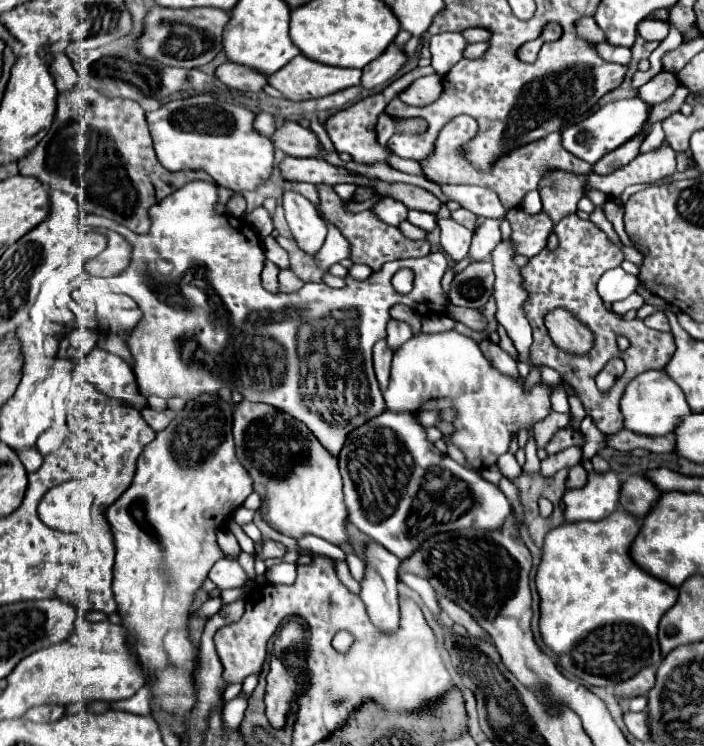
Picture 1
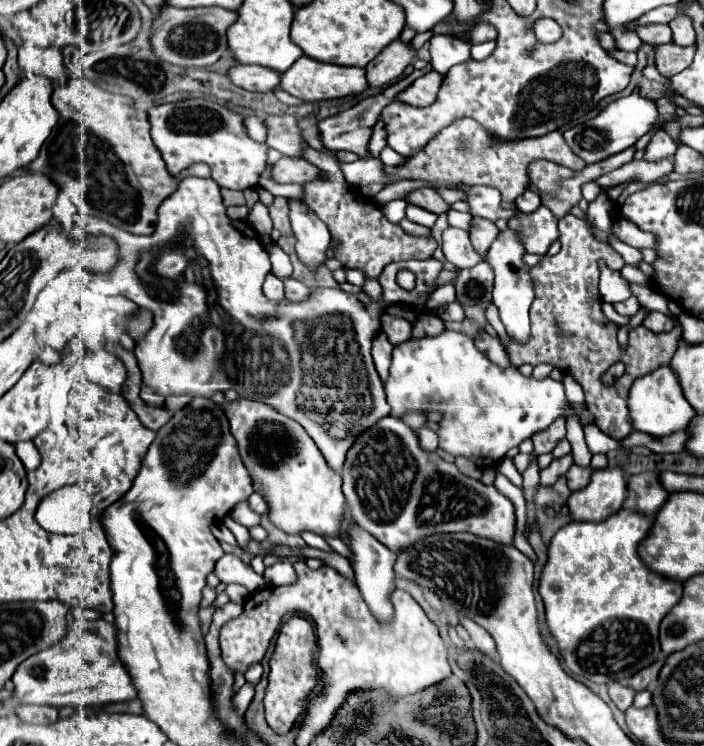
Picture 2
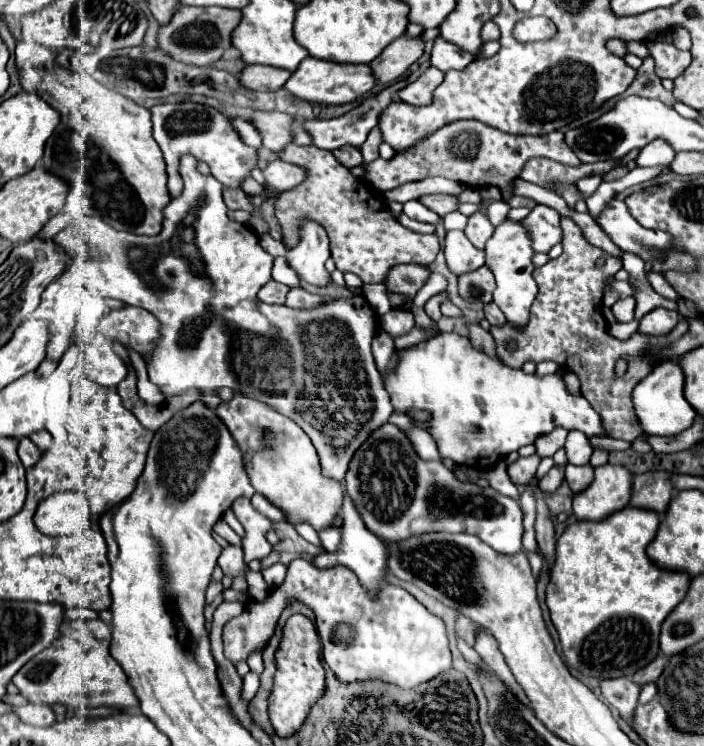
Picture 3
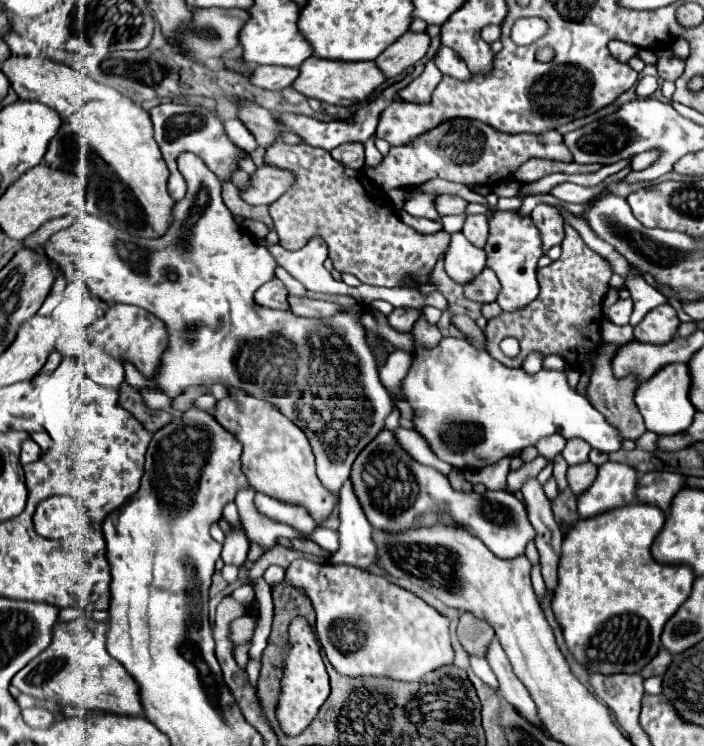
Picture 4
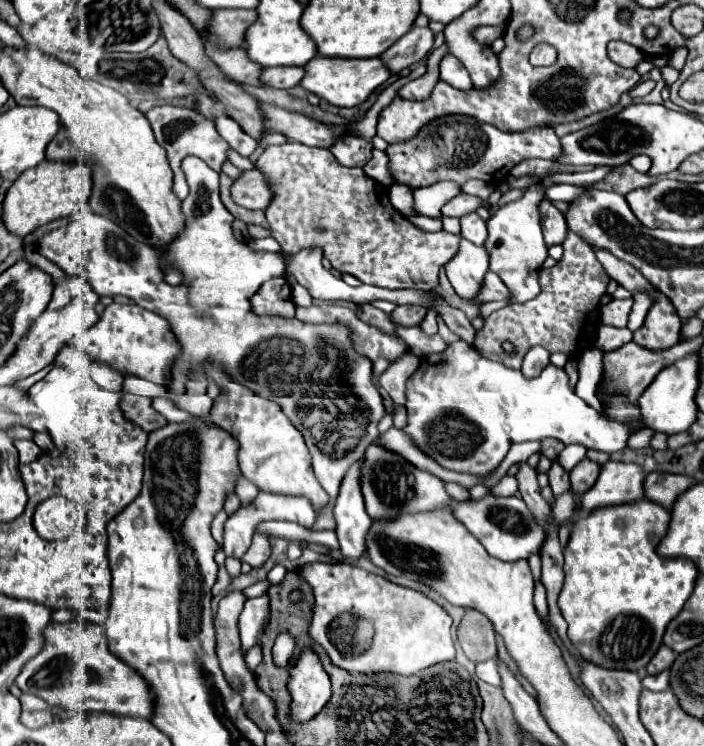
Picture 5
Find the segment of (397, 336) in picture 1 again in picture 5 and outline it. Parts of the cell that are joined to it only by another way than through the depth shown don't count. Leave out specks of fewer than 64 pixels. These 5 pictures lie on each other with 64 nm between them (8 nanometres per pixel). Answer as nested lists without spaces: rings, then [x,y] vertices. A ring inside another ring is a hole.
[[[404,304],[404,306],[398,306],[394,312],[392,312],[392,318],[396,324],[400,326],[416,326],[424,320],[428,308],[424,306],[416,306],[416,304]]]

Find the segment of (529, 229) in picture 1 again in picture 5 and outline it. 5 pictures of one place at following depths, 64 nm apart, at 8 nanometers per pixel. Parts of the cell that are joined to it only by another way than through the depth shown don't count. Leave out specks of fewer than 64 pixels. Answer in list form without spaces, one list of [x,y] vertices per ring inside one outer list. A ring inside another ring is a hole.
[[[542,200],[540,214],[542,214],[542,230],[544,230],[546,244],[548,246],[562,244],[568,234],[568,224],[566,224],[564,214],[548,200]]]

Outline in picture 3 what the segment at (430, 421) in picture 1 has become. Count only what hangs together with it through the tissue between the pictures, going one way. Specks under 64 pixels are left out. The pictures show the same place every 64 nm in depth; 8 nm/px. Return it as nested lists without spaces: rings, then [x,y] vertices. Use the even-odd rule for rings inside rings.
[[[396,411],[392,413],[388,421],[397,425],[402,430],[407,430],[415,425],[414,420],[406,413],[399,413]]]

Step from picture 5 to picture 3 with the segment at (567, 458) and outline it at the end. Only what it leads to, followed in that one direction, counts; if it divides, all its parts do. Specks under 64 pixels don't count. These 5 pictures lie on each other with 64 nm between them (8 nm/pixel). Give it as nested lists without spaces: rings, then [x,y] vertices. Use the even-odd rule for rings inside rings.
[[[570,432],[568,438],[566,438],[564,450],[566,450],[568,462],[572,462],[572,464],[588,464],[594,448],[590,446],[590,440],[584,438],[582,432]]]

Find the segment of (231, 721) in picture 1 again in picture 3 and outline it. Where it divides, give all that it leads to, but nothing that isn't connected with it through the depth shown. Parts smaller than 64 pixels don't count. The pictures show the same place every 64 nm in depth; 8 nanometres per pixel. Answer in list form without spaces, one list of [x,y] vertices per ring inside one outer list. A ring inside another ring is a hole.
[[[250,670],[250,672],[244,676],[244,692],[242,692],[244,700],[252,700],[254,694],[256,694],[256,690],[258,690],[258,674]]]

